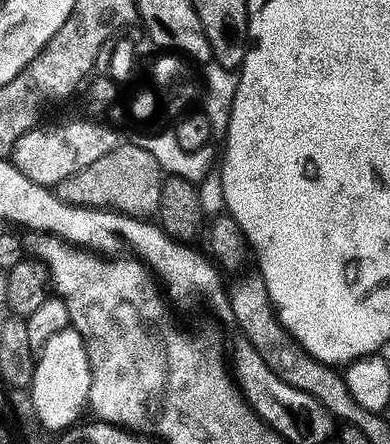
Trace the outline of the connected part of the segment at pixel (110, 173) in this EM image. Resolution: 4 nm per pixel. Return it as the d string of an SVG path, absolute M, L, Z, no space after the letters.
M118 145L102 161L86 165L82 173L66 177L54 190L57 197L71 207L85 207L91 211L114 211L130 219L152 221L160 214L162 189L166 174L158 161L140 147Z

